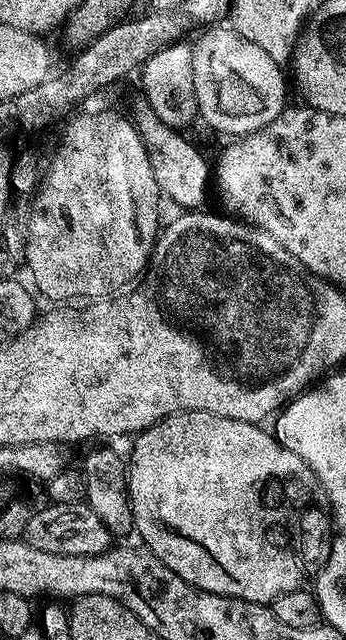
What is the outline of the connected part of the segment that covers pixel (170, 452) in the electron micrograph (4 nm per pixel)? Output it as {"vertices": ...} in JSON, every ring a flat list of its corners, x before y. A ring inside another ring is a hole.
{"vertices":[[181,411,175,415,169,415,166,419,152,424,147,431,140,431,133,436,134,448,128,454,128,482,130,484,130,508,134,518,134,531,143,539,141,542,151,551,156,558,164,561,172,573,184,577,188,585,192,585,201,591,211,591,217,595,236,597,253,603,273,603,280,593,294,591,303,583,298,579,298,563,294,563,294,555,290,555,290,547,286,547,286,539,278,535,278,527,274,527,274,503,290,503,290,491,282,491,282,475,306,475,309,469,292,449,288,449,279,439,274,438,265,426,257,423,245,423,244,421,232,421,228,417,216,417,216,413,204,413,203,411]]}

